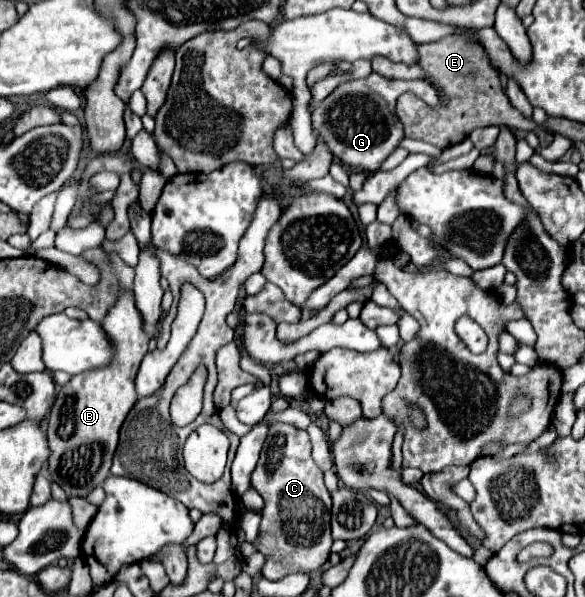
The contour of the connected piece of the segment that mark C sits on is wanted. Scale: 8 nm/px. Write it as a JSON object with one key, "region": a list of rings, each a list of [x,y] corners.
{"region":[[[272,424],[256,470],[252,472],[252,488],[256,488],[266,502],[260,512],[260,540],[256,538],[254,548],[268,556],[262,570],[262,576],[268,580],[280,580],[294,572],[312,572],[330,556],[332,500],[324,486],[324,472],[312,460],[310,450],[308,432],[290,424]]]}

